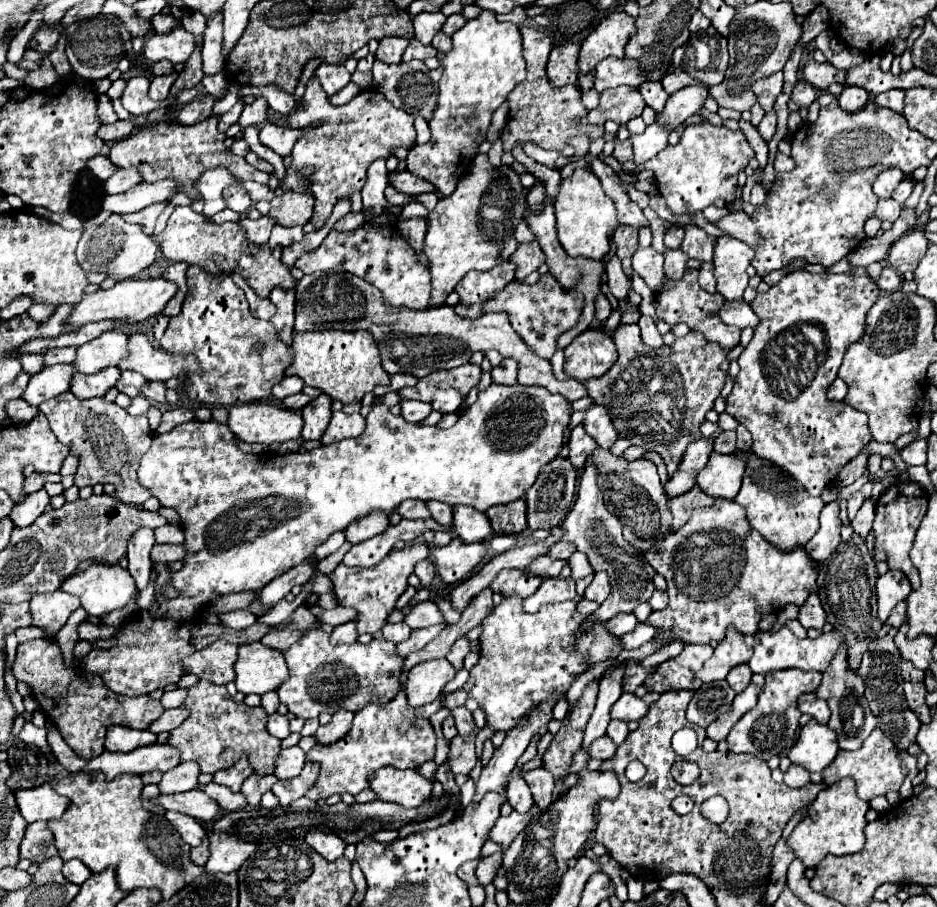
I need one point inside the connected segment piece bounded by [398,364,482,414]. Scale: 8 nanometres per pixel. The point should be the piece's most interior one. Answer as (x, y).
(445, 391)

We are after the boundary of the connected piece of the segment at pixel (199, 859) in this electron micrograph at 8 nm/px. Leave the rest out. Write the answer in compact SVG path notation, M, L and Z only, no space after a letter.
M204 838L200 846L196 846L196 848L190 850L190 858L192 858L196 864L200 864L200 866L206 864L208 856L210 856L210 850L208 850L208 838Z

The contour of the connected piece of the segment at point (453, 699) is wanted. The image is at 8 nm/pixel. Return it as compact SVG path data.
M502 598L500 606L494 606L494 610L482 620L480 660L476 662L476 666L470 668L468 682L460 690L448 694L444 700L446 708L456 708L456 706L464 706L464 702L468 698L474 698L486 712L488 724L494 730L514 728L522 718L528 716L528 712L534 706L548 700L554 692L560 698L566 696L566 692L574 684L574 680L580 678L590 666L608 662L608 660L614 662L618 658L618 654L622 652L620 638L612 636L612 632L608 632L606 624L594 624L594 628L590 628L588 632L580 632L580 626L584 624L584 618L588 618L588 616L582 616L576 610L574 600L546 604L536 614L526 614L520 604L522 604L522 598Z

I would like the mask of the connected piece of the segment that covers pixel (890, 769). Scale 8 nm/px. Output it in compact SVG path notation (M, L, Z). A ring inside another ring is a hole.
M876 728L876 730L864 740L862 748L858 748L858 750L854 750L854 752L838 750L836 760L834 760L828 768L824 768L824 774L822 774L824 784L828 784L828 786L834 784L834 782L838 782L838 780L842 780L842 778L846 778L846 776L854 778L858 796L860 796L862 800L870 800L870 798L874 798L874 796L878 796L878 794L886 794L886 792L890 792L890 790L896 790L896 792L898 792L900 784L902 784L904 778L906 778L906 770L900 766L900 760L898 760L898 756L896 756L896 748L894 748L892 740L888 740L888 736L884 736L884 732L882 732L880 728Z

